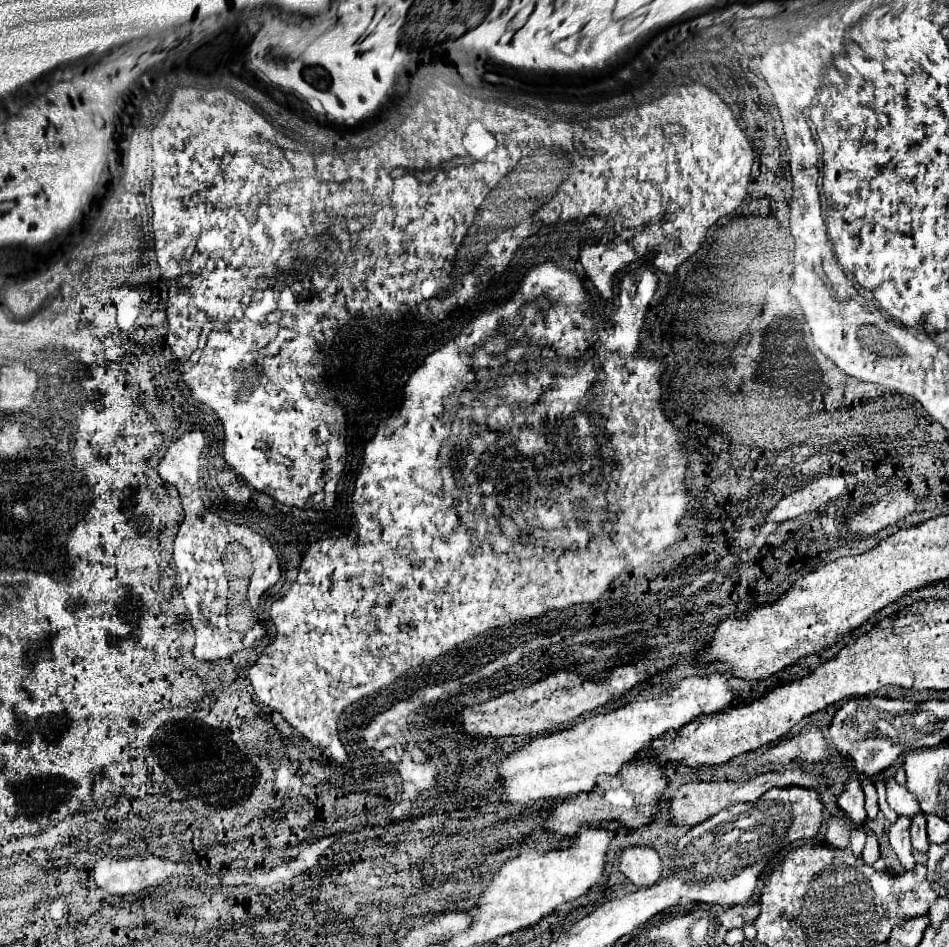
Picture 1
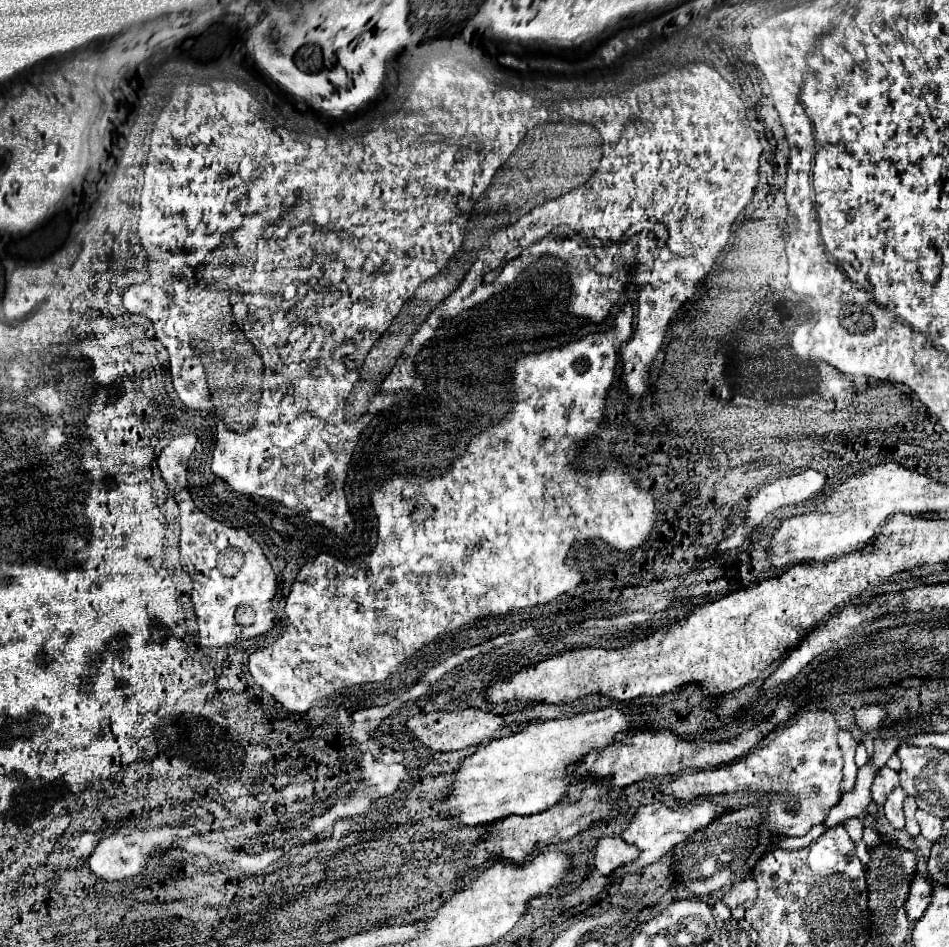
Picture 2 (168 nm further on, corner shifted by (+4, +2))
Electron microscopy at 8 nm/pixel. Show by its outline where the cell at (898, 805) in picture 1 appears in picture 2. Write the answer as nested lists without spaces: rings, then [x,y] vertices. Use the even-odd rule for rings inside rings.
[[[888,766],[880,768],[880,772],[876,774],[874,778],[874,784],[872,784],[872,800],[882,806],[890,794],[890,790],[898,788],[900,786],[900,778],[898,778],[898,772],[890,770]]]

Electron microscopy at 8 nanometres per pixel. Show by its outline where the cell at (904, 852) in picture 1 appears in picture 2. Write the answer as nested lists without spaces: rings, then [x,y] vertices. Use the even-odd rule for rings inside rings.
[[[896,788],[896,790],[888,796],[888,800],[886,800],[886,804],[884,804],[886,818],[888,818],[888,822],[890,822],[896,830],[902,830],[902,828],[904,828],[904,810],[902,810],[904,798],[906,798],[906,792],[904,792],[902,788]]]

